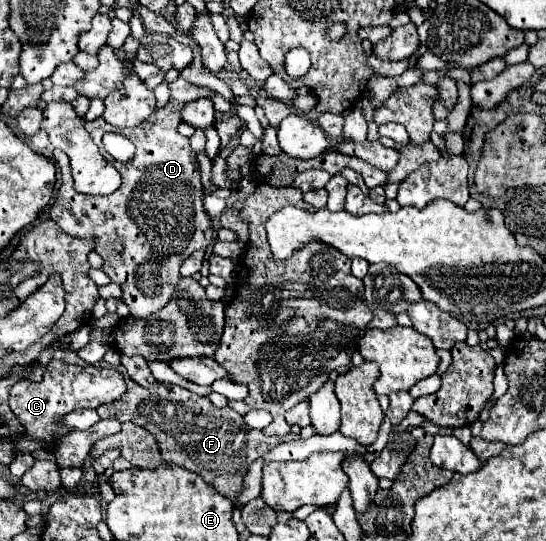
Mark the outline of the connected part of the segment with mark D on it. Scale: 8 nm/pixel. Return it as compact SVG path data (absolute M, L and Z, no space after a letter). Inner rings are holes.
M179 76L176 81L172 81L170 85L170 103L164 109L156 109L150 119L146 119L142 125L134 127L134 129L120 129L120 127L112 127L108 125L102 117L96 119L94 123L86 123L86 131L90 133L90 137L94 139L94 143L98 147L102 147L102 135L112 131L112 133L120 133L124 137L128 137L134 145L136 145L136 157L130 163L120 163L114 161L106 151L102 151L102 155L114 163L114 167L120 171L122 175L122 185L104 197L88 197L82 195L78 191L74 191L74 181L72 181L72 173L70 173L70 159L62 153L62 151L54 151L54 161L60 169L60 187L56 193L54 203L50 205L50 217L62 227L62 231L80 237L80 239L90 239L94 237L96 241L96 253L102 255L104 259L104 273L112 279L112 283L120 285L122 289L122 301L128 305L130 309L130 317L138 317L138 319L146 319L152 313L158 313L172 297L176 283L180 281L180 265L184 263L184 259L188 255L192 255L194 251L202 251L208 247L208 243L214 239L214 223L212 219L206 215L204 207L202 207L202 183L200 183L200 167L198 167L198 159L196 159L196 151L190 147L190 141L186 137L182 137L176 127L178 123L182 123L180 119L180 109L184 103L194 101L198 97L210 95L210 91L206 87L196 87L192 83L188 83L184 78Z

